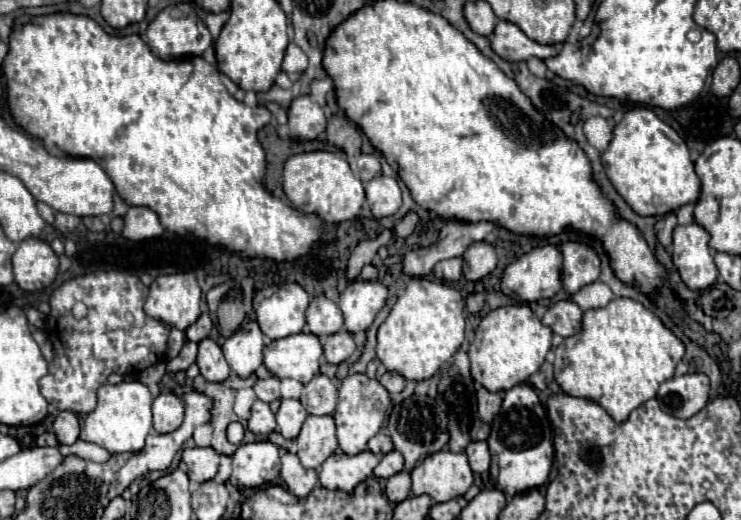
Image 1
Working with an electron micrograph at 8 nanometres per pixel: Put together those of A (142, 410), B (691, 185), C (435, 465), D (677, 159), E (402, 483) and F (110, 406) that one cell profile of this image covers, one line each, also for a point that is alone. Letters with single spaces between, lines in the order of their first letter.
A F
B D
C
E

